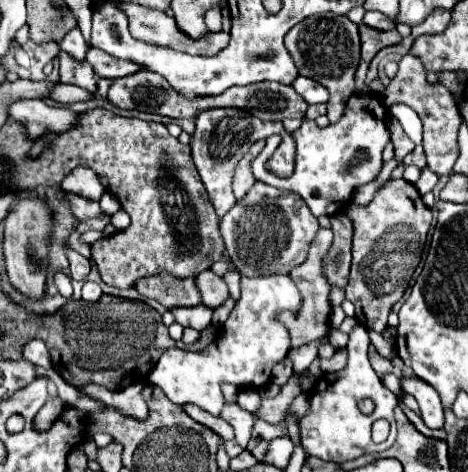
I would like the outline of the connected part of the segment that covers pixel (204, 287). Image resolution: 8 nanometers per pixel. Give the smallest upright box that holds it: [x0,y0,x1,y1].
[195,269,229,309]

